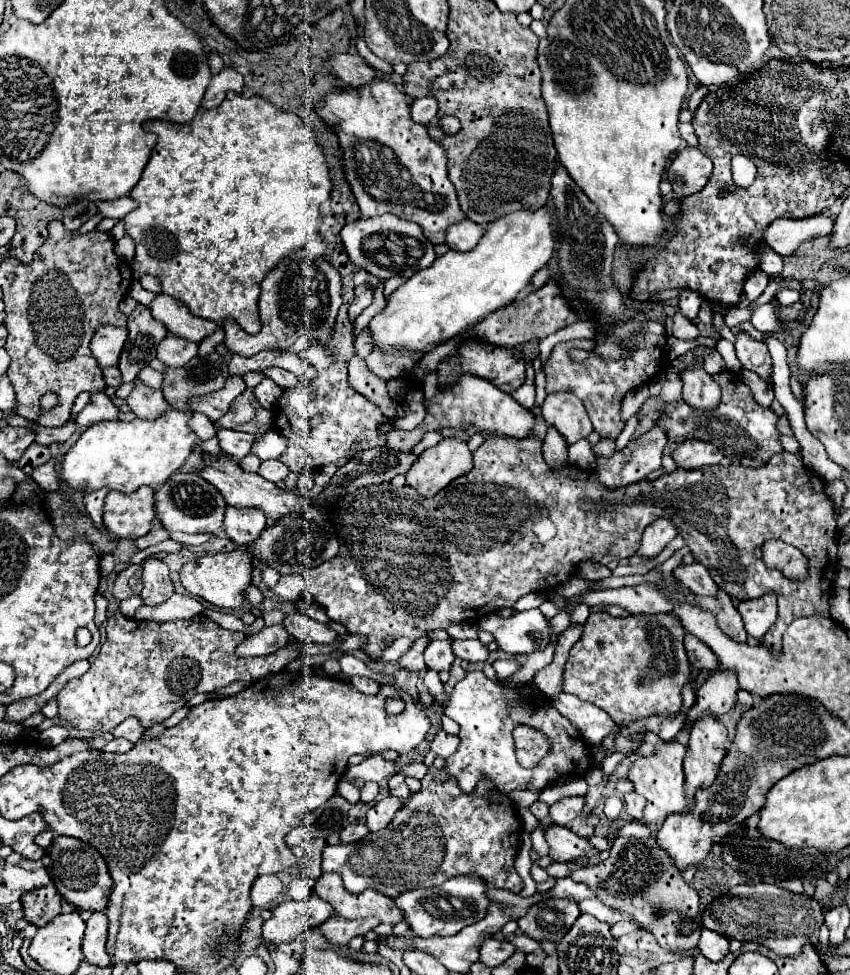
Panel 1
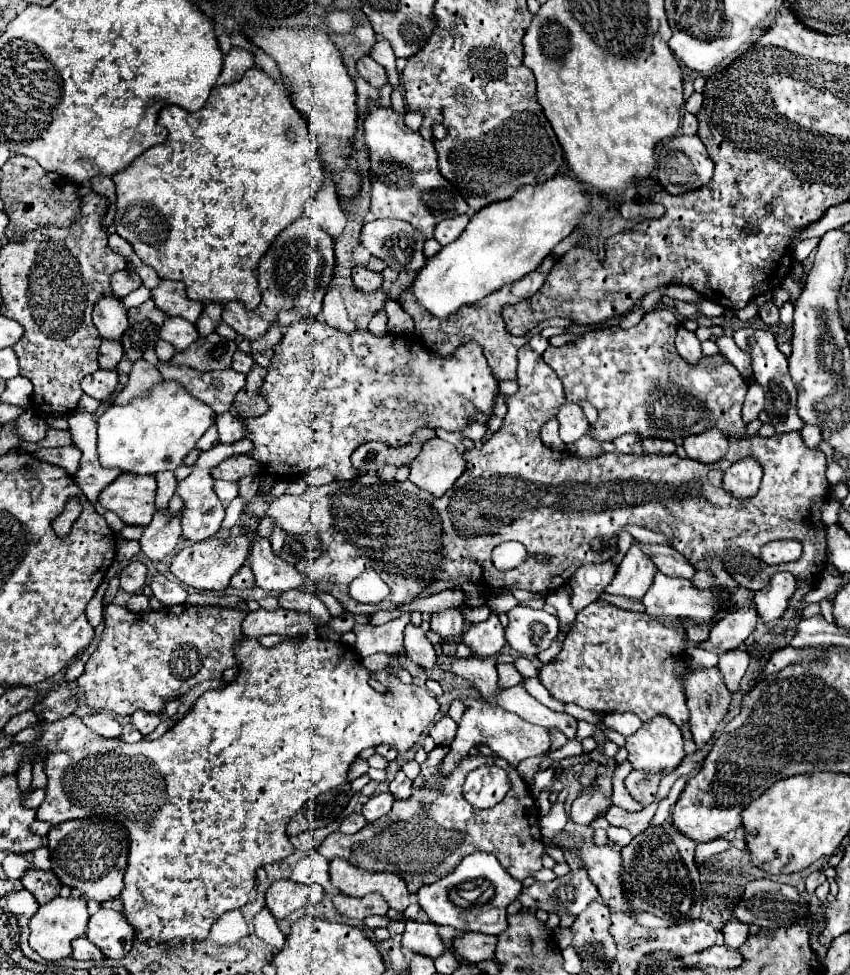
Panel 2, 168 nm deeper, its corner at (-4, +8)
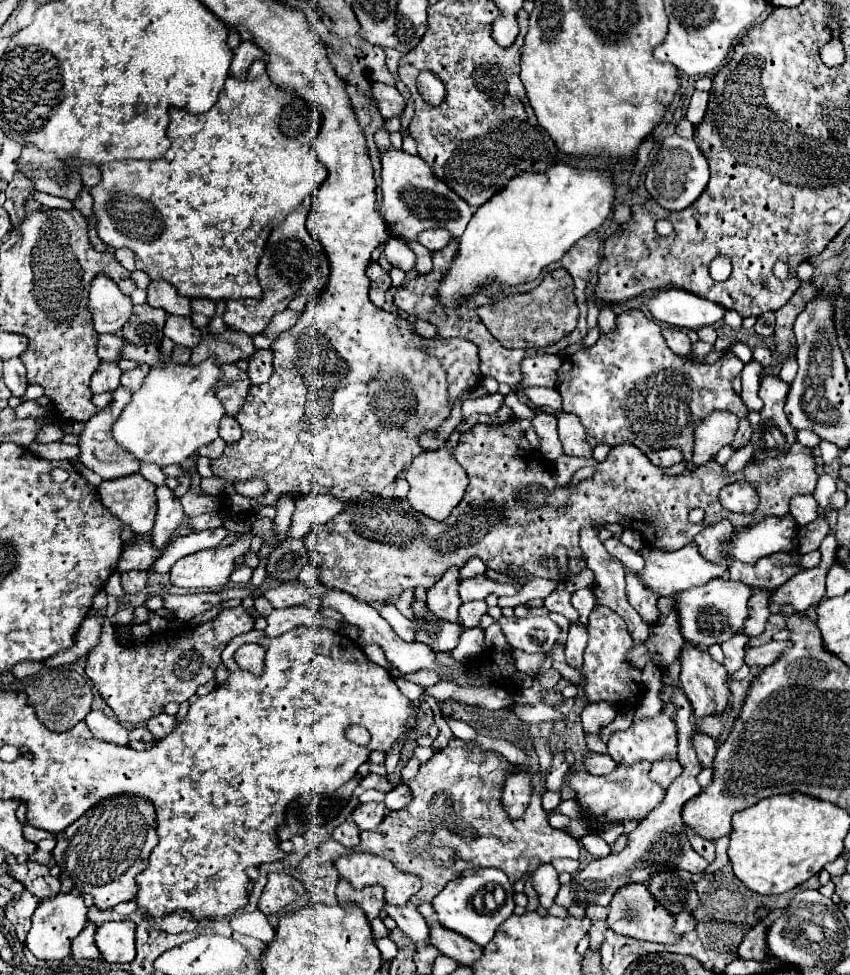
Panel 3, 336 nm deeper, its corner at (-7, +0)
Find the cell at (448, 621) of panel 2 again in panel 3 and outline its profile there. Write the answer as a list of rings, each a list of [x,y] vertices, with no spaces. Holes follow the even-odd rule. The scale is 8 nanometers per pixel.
[[[449,568],[429,590],[427,590],[427,608],[441,620],[457,622],[457,610],[461,606],[459,600],[459,568]]]

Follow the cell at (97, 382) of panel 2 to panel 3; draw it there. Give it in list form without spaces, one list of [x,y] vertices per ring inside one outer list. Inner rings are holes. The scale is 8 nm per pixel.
[[[101,362],[99,368],[95,370],[93,378],[91,378],[93,394],[117,390],[119,378],[121,378],[121,368],[119,368],[117,362]]]

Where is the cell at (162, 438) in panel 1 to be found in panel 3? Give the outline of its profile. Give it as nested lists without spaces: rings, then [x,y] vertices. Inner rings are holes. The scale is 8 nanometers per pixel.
[[[215,358],[201,364],[163,362],[145,376],[139,390],[133,392],[131,402],[121,412],[113,426],[113,438],[129,450],[139,462],[153,462],[157,466],[181,464],[199,446],[213,442],[219,434],[219,422],[225,408],[215,394],[217,382],[223,378],[221,366]]]

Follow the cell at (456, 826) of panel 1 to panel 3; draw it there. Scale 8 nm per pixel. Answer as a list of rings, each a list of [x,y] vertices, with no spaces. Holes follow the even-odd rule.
[[[455,738],[443,750],[435,752],[429,762],[421,764],[417,776],[407,782],[409,790],[413,792],[413,802],[407,808],[389,812],[375,830],[363,830],[361,842],[353,850],[339,846],[339,842],[333,838],[325,840],[315,848],[315,852],[308,853],[300,862],[297,872],[311,864],[335,866],[335,858],[351,852],[379,854],[391,858],[391,862],[395,862],[399,868],[409,870],[409,874],[421,878],[421,890],[411,896],[411,904],[419,906],[423,902],[431,902],[447,886],[447,882],[461,876],[461,872],[467,868],[499,868],[511,882],[517,882],[527,874],[531,858],[539,858],[541,862],[551,862],[555,858],[577,860],[581,850],[579,842],[565,830],[551,828],[547,822],[547,812],[541,808],[541,797],[546,787],[532,741],[526,740],[522,749],[532,760],[530,770],[532,768],[533,784],[537,783],[531,804],[519,820],[507,818],[499,802],[503,780],[509,770],[515,770],[515,766],[499,752],[481,750],[479,746],[475,746],[475,750],[467,750],[465,740]],[[437,846],[449,846],[455,850],[457,858],[451,868],[435,866],[431,850]]]

